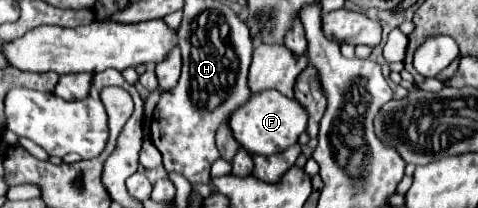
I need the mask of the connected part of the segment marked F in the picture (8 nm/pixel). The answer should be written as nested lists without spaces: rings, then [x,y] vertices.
[[[263,90],[259,94],[253,94],[251,100],[243,104],[239,110],[235,110],[235,114],[229,120],[229,128],[239,146],[249,154],[259,154],[259,156],[271,156],[283,152],[285,148],[297,142],[297,136],[305,132],[305,126],[307,126],[307,112],[303,110],[303,106],[279,94],[277,90]]]

